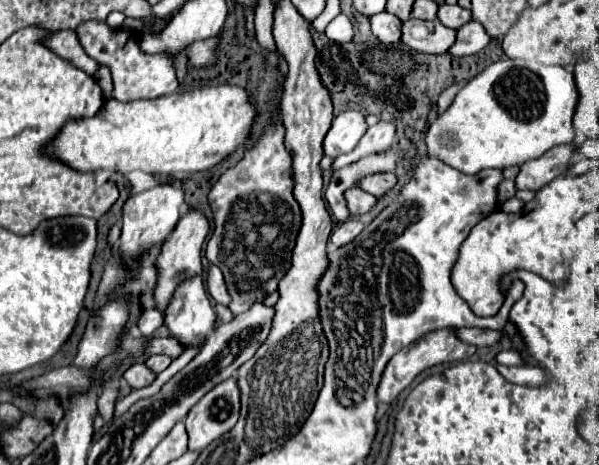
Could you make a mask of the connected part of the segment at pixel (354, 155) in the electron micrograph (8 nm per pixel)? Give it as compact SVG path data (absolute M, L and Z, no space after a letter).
M381 120L377 126L371 126L367 130L367 134L361 138L359 146L353 152L349 152L345 156L338 156L335 159L333 169L341 169L369 156L369 154L381 154L381 152L389 150L389 146L393 144L393 138L395 138L395 126L387 120Z

